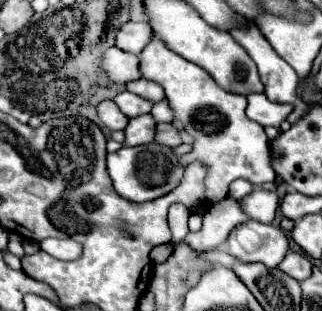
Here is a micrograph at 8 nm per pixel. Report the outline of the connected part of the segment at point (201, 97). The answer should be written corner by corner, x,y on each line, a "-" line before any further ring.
152,39
142,49
140,73
142,79
154,81
164,89
166,101
174,111
174,119
178,119
184,125
184,131
194,139
192,151
180,157
180,165
188,167
190,163
200,161
206,167
206,201
222,201
228,195
228,185
236,179
246,179
252,185
264,185
276,179
270,167
270,141
264,127
246,117
244,95
220,89
204,69
168,51
160,39

